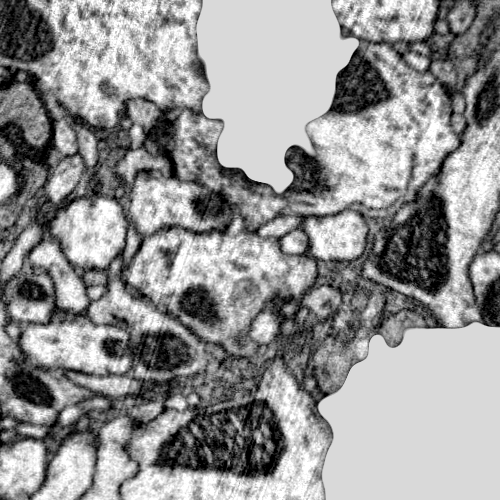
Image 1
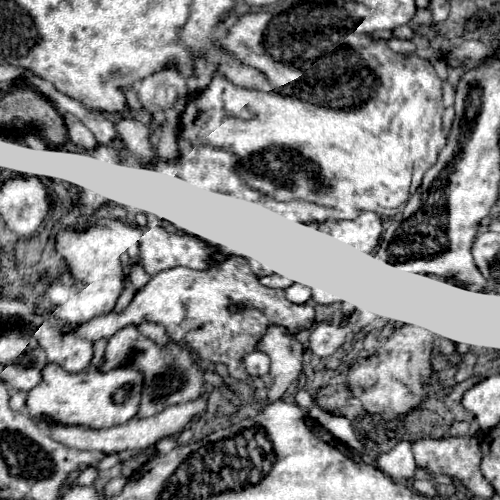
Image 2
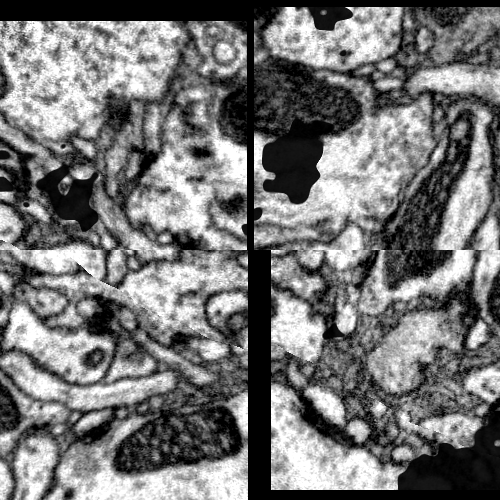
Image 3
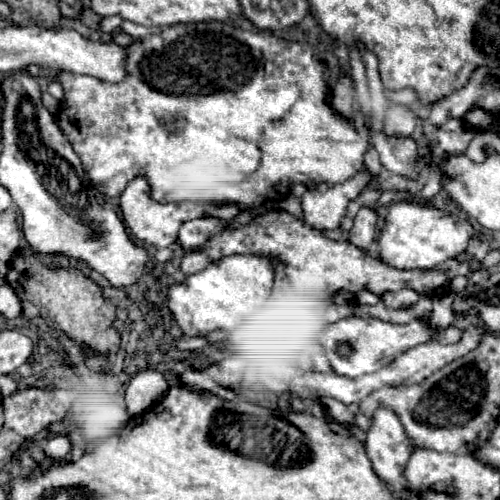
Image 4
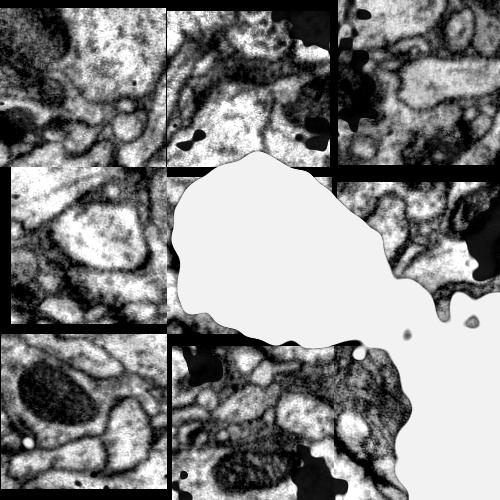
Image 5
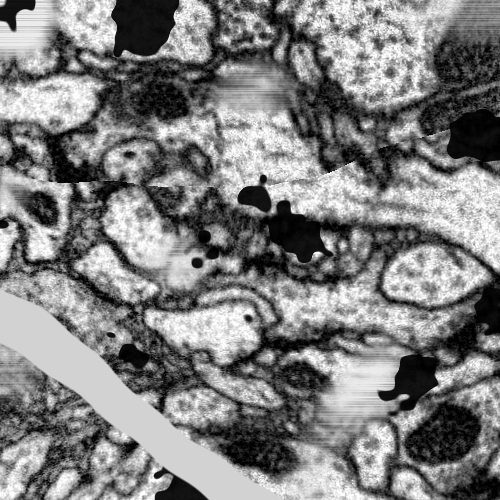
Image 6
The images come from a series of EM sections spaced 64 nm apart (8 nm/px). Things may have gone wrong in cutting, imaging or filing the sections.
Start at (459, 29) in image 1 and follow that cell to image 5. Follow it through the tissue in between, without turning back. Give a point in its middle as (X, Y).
(456, 33)

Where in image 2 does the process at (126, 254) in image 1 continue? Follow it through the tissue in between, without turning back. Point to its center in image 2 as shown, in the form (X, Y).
(138, 278)

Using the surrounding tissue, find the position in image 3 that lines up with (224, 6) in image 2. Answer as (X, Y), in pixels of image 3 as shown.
(184, 79)

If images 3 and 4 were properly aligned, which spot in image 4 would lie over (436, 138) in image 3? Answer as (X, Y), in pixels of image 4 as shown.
(50, 111)

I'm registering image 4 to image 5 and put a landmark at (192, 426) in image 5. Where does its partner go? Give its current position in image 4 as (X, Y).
(329, 397)

